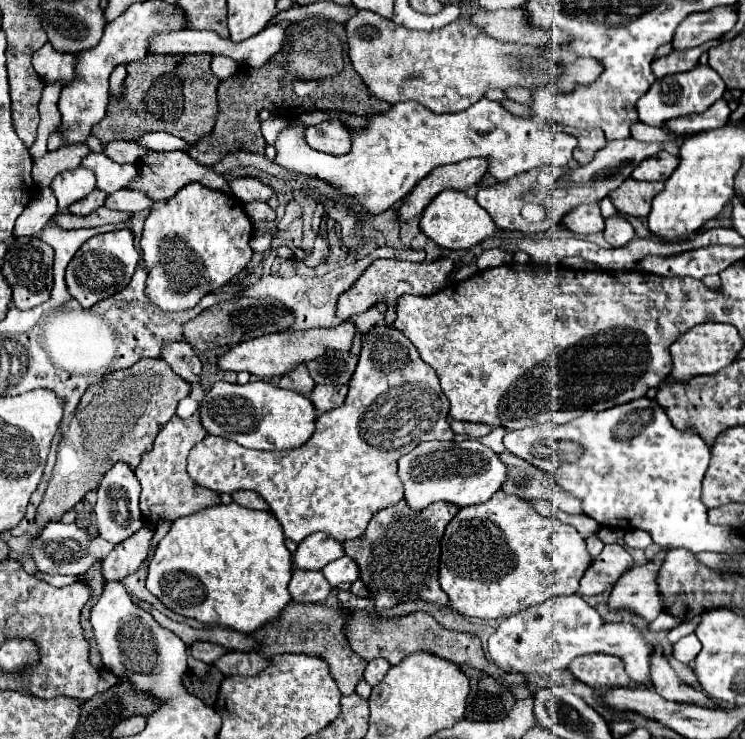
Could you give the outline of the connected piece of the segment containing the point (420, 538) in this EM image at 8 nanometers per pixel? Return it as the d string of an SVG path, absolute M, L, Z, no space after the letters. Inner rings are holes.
M405 499L393 507L381 509L371 521L367 531L351 541L345 541L345 553L361 569L361 579L367 583L371 599L379 609L391 609L401 601L425 599L431 603L447 605L447 595L437 583L439 571L439 543L447 523L459 509L451 503L431 503L425 509L409 509ZM379 589L379 603L377 603Z

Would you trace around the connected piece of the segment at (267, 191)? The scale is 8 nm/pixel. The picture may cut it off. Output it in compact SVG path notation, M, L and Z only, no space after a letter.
M241 177L241 179L231 179L231 193L239 199L239 201L267 201L273 195L273 189L263 185L257 179L251 177Z

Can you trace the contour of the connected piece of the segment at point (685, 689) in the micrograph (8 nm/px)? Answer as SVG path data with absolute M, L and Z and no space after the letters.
M655 645L651 651L651 679L655 685L655 691L665 697L665 699L677 699L681 703L697 703L703 707L717 707L705 693L693 689L691 685L683 683L677 673L673 671L673 667L669 665L669 661L663 655L663 647Z

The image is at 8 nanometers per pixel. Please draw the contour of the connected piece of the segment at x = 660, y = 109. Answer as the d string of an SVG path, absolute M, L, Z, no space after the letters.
M697 65L693 71L669 75L665 79L657 79L649 91L637 101L635 109L639 115L639 121L651 127L663 127L665 121L685 117L691 113L703 113L707 111L717 99L721 99L725 91L723 79L709 67L709 65Z

